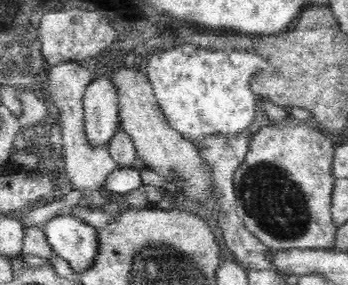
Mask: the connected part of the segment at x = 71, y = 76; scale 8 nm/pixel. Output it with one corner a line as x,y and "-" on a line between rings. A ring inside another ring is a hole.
68,61
55,67
48,67
43,74
42,82
50,93
51,101
58,107
58,118
62,129
64,142
65,170
67,180
81,193
81,203
86,204
84,198
92,191
99,191
106,187
108,176
118,168
110,155
107,146
93,145
89,138
85,138
83,96
86,87
92,82
93,69
79,62

